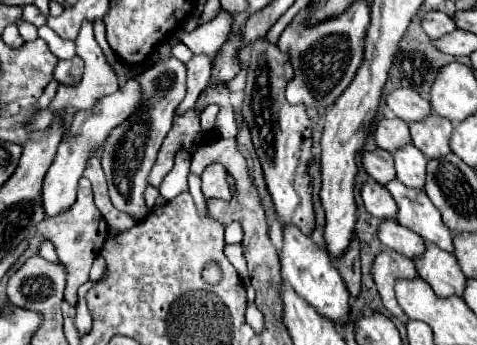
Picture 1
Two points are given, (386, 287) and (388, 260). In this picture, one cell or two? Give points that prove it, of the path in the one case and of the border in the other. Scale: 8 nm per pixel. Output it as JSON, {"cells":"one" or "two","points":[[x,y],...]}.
{"cells":"one","points":[[382,274]]}

